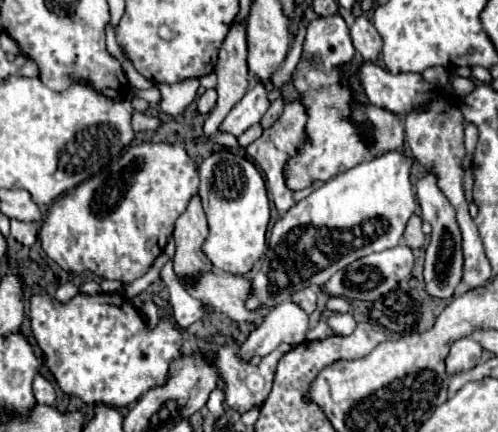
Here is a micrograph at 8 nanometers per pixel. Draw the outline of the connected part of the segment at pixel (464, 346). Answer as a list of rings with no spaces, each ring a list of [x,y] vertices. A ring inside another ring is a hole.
[[[462,337],[456,343],[452,343],[450,355],[446,357],[446,371],[448,375],[468,371],[478,365],[480,357],[482,357],[482,347],[476,341],[472,341],[472,337]]]

